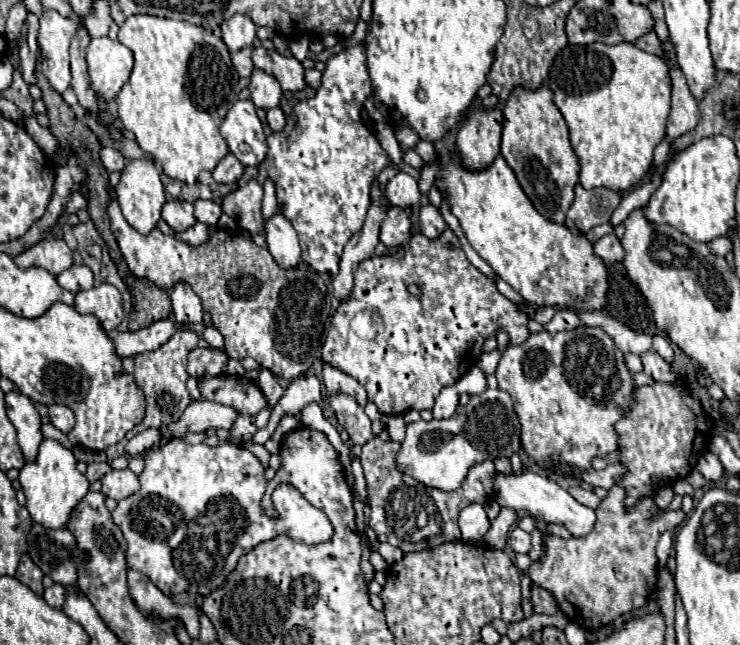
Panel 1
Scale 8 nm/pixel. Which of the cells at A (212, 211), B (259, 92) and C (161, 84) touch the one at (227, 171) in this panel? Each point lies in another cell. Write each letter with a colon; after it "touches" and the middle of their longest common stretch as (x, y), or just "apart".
A: apart
B: apart
C: touches (219, 161)

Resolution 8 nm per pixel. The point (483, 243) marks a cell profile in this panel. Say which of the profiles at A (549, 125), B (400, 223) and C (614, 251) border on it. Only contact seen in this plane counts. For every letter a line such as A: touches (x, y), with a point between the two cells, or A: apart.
A: touches (526, 194)
B: apart
C: touches (598, 256)

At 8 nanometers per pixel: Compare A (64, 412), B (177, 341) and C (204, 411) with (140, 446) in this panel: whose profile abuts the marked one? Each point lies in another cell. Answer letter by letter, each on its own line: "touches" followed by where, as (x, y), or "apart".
A: apart
B: touches (148, 428)
C: touches (162, 433)

